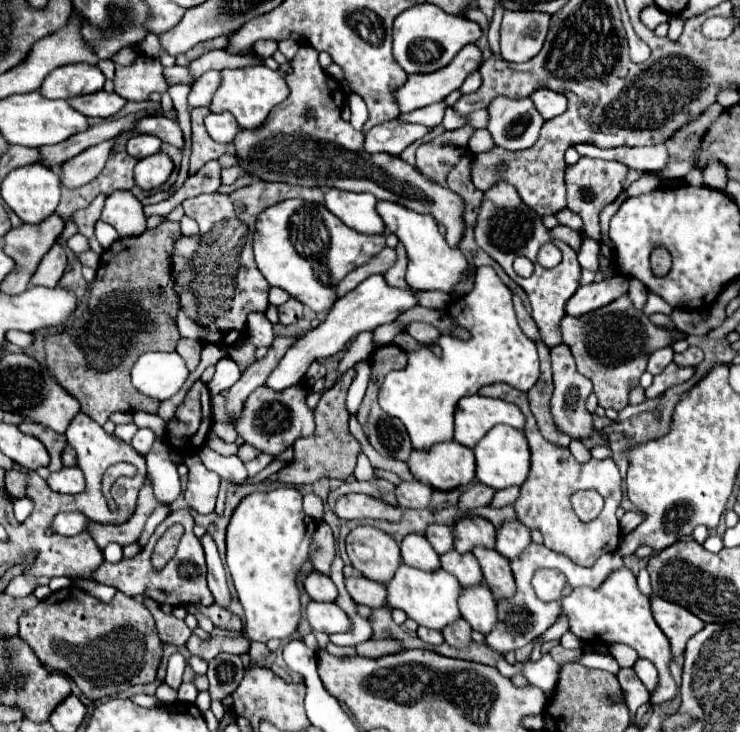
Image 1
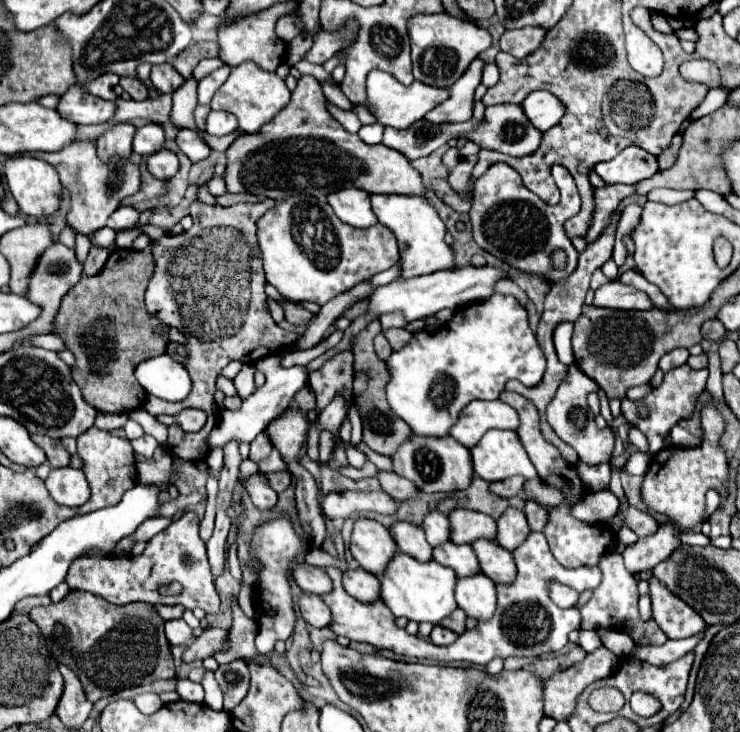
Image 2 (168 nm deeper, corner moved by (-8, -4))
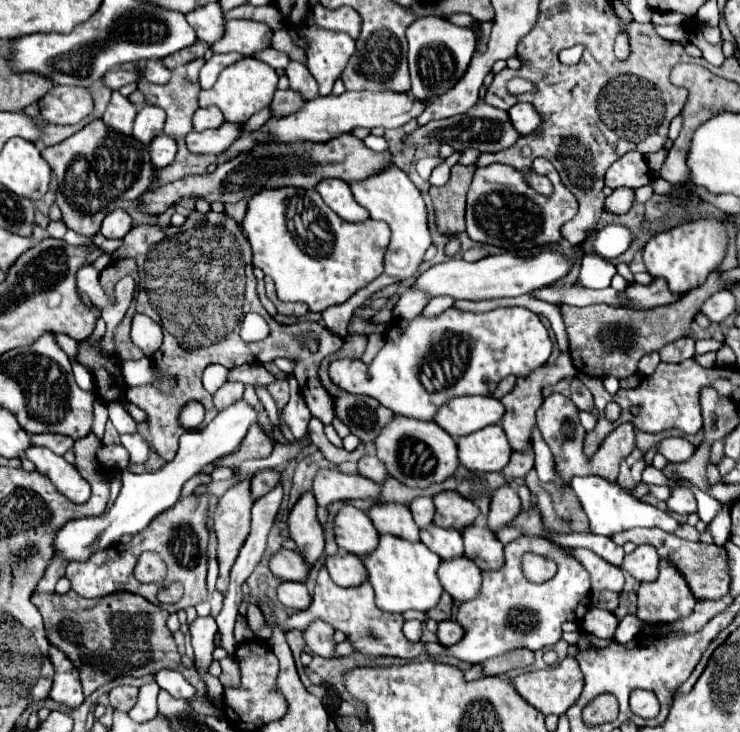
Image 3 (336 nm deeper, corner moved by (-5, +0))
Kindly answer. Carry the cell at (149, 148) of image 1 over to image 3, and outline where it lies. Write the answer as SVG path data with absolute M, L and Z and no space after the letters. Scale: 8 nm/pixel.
M142 106L134 120L134 132L132 136L142 144L148 146L156 136L162 134L166 114L158 106Z

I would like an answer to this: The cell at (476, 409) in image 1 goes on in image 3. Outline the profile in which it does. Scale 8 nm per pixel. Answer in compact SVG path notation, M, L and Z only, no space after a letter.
M460 396L446 402L446 406L438 410L434 422L452 438L462 438L484 428L486 424L498 424L502 414L502 402L492 396Z

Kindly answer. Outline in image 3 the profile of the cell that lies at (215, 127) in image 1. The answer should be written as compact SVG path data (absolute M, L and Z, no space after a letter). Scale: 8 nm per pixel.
M216 106L198 108L194 114L194 130L198 130L198 132L208 130L208 128L220 128L224 122L226 122L224 114Z

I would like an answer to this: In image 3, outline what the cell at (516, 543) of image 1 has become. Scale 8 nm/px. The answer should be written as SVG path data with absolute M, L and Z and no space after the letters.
M504 486L504 488L496 490L492 496L490 514L488 514L488 528L492 532L498 532L500 528L508 526L518 514L520 514L520 498L510 486Z

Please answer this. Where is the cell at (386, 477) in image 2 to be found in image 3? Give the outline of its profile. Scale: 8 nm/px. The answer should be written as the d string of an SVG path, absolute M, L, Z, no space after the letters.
M366 454L358 460L358 470L362 476L382 484L386 478L388 478L388 472L386 472L386 466L374 456L374 454Z

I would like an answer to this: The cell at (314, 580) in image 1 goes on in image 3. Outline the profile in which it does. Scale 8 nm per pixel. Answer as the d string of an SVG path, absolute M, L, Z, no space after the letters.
M278 550L272 560L270 560L270 570L274 570L274 574L280 580L294 580L294 582L306 582L312 566L302 560L304 556L300 552L290 552L290 550Z

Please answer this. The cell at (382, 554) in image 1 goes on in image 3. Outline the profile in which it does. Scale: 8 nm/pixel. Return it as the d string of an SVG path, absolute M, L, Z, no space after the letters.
M350 504L342 506L336 514L334 532L338 546L356 556L368 556L370 552L374 552L380 538L368 514Z

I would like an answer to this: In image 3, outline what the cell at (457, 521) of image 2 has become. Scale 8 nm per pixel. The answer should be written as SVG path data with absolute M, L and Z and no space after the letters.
M442 492L434 496L434 504L436 504L434 524L440 528L452 528L458 532L474 524L480 514L480 510L472 502L468 502L466 498L454 492Z

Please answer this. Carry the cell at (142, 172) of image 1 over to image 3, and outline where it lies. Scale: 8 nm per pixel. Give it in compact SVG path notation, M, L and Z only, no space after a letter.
M160 134L158 138L154 138L154 142L150 142L148 152L150 152L152 166L156 166L158 170L160 168L166 168L168 164L174 162L174 156L176 156L176 140L170 138L170 136L166 136L166 134Z

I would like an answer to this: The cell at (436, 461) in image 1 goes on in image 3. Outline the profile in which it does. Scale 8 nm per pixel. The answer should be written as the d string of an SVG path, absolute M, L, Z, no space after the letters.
M396 416L376 438L376 454L388 468L388 474L410 488L428 488L444 482L460 464L458 446L450 434L446 434L436 422L420 422L404 416Z

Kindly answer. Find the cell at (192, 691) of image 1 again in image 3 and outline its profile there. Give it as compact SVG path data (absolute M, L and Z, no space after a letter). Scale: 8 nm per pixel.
M160 670L156 676L160 688L168 690L174 698L192 698L196 696L196 688L184 680L184 676L176 670Z

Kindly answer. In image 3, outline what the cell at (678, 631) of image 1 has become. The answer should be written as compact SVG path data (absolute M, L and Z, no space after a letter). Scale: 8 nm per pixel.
M660 562L658 578L652 582L642 582L638 592L636 614L646 624L672 624L694 612L696 598L690 594L682 576L668 562Z

